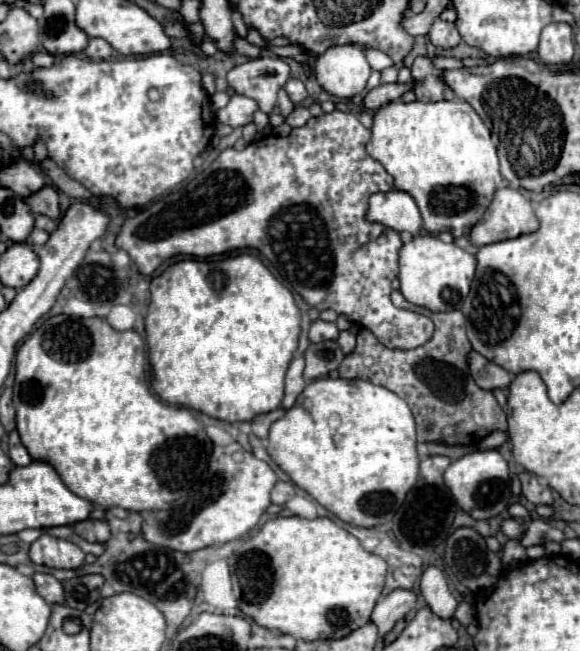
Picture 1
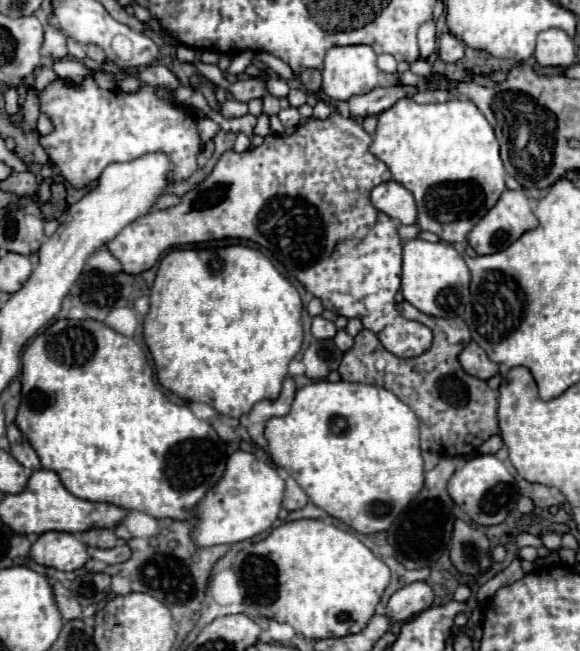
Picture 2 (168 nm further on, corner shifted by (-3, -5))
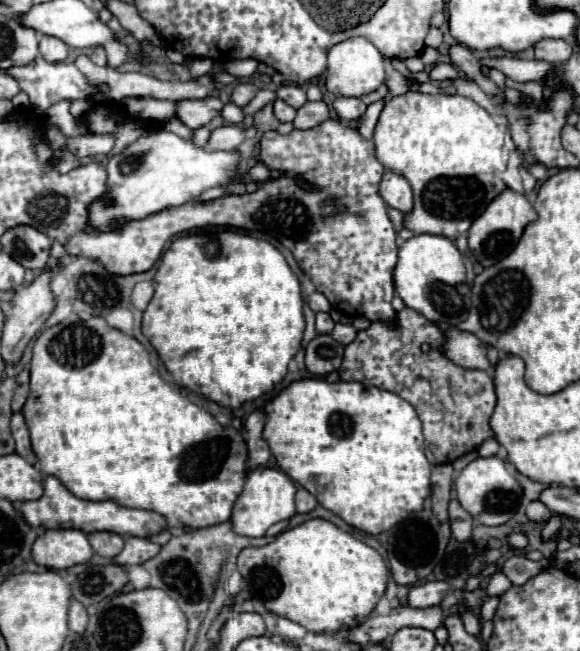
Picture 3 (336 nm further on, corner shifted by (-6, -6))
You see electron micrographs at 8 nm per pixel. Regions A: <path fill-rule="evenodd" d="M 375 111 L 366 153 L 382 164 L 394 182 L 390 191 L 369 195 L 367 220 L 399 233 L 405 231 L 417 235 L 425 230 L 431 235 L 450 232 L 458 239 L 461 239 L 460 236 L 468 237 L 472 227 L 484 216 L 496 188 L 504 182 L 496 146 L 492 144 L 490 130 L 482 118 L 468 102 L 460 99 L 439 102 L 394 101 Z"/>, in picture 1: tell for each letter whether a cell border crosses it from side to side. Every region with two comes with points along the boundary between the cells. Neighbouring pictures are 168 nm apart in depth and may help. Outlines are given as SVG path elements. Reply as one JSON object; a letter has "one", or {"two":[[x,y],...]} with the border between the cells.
{"A":{"two":[[393,189],[402,189],[413,199],[419,210],[423,229]]}}

